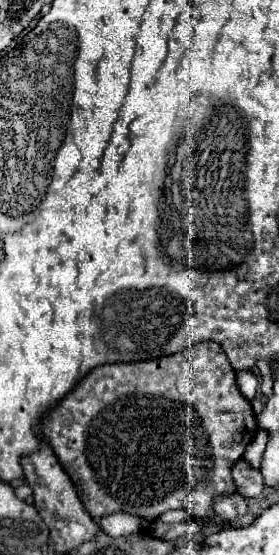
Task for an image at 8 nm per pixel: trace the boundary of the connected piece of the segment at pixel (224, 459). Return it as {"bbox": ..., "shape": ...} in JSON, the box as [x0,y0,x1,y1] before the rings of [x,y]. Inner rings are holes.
{"bbox":[42,342,256,520],"shape":[[[198,342],[188,346],[186,350],[170,356],[160,356],[158,360],[144,360],[144,362],[118,362],[118,364],[102,364],[92,368],[52,410],[48,410],[42,416],[42,434],[52,446],[54,454],[58,456],[64,472],[70,476],[78,498],[82,500],[84,510],[96,520],[100,516],[112,514],[112,512],[126,512],[134,514],[146,520],[156,520],[160,514],[172,508],[184,508],[188,514],[196,518],[210,518],[214,516],[212,510],[212,496],[226,496],[226,492],[234,492],[236,486],[232,482],[232,464],[242,458],[242,452],[246,446],[252,442],[256,436],[256,420],[254,420],[254,410],[250,402],[242,396],[242,392],[236,386],[236,374],[226,360],[226,354],[222,348],[214,342]]]}

